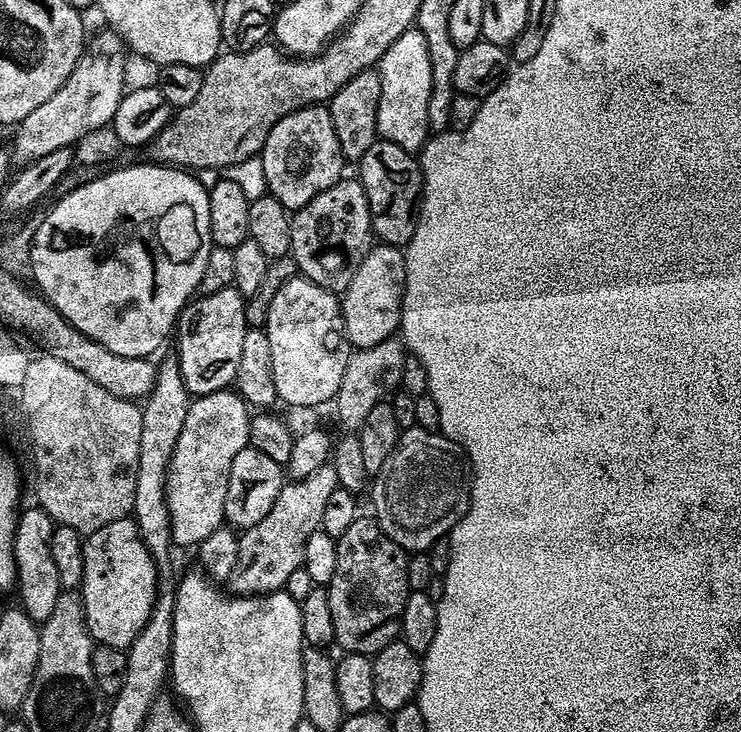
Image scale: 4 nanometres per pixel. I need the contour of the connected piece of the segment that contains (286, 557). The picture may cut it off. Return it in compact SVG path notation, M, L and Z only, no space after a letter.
M331 463L314 470L314 474L306 474L306 478L289 479L284 483L266 518L243 529L238 546L238 562L234 562L234 570L226 581L227 591L238 596L263 596L266 592L281 591L291 572L302 567L306 538L320 528L326 501L337 486L336 469Z

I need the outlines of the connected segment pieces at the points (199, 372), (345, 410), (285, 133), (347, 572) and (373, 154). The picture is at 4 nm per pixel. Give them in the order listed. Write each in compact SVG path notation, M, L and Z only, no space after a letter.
M233 286L218 290L218 294L193 299L180 313L174 329L174 355L180 362L184 384L193 397L227 389L235 381L238 358L242 358L242 338L246 338L249 330L245 303L245 297Z
M400 338L383 340L378 342L378 346L357 348L349 355L346 370L342 370L342 386L338 386L338 394L334 401L336 416L340 419L344 430L358 430L363 426L370 410L374 410L374 406L381 404L385 397L399 385L405 355L404 342Z
M324 106L300 108L279 120L270 130L259 158L266 170L268 192L289 210L306 206L345 175L346 161L334 134L334 122Z
M364 514L357 515L356 520L350 522L346 534L336 537L336 549L338 563L334 569L334 578L326 586L330 598L330 614L334 614L335 643L341 644L345 653L361 652L364 656L371 657L400 635L400 615L406 606L406 598L410 591L406 578L409 553L399 548L381 530L371 515Z
M376 139L358 161L358 179L364 187L366 202L372 215L372 234L381 244L406 246L414 238L418 205L422 200L424 173L420 170L419 159L413 153L394 146L394 142Z

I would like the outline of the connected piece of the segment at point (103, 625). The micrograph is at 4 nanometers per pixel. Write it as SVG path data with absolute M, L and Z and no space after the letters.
M115 520L87 533L84 541L84 613L96 644L127 650L138 638L156 601L156 564L142 542L136 521Z

